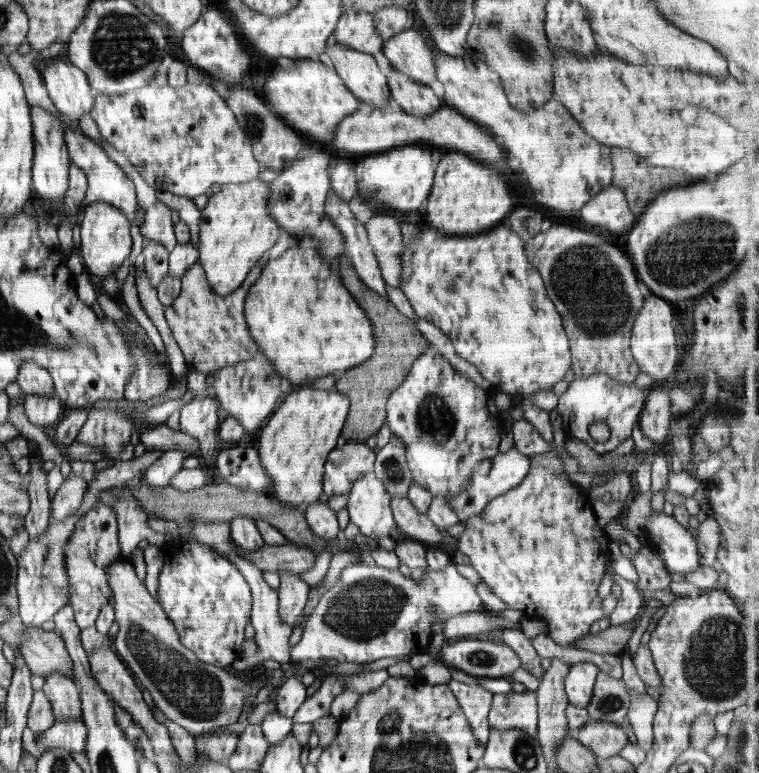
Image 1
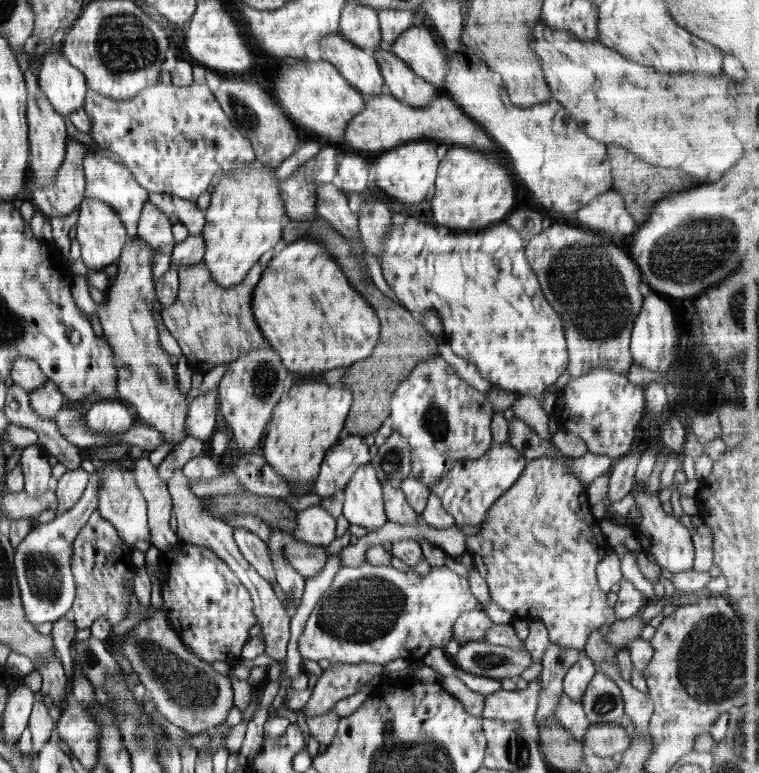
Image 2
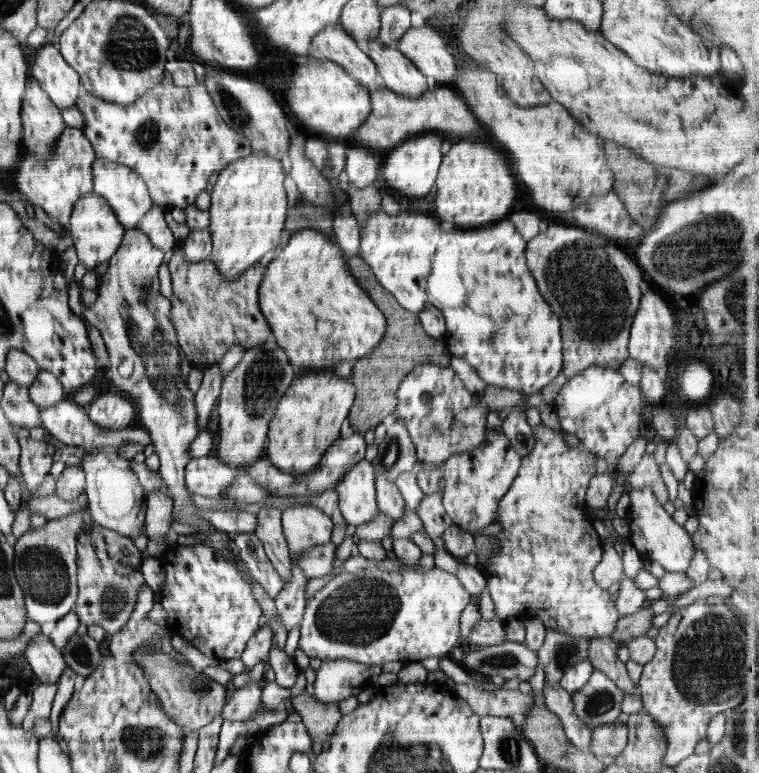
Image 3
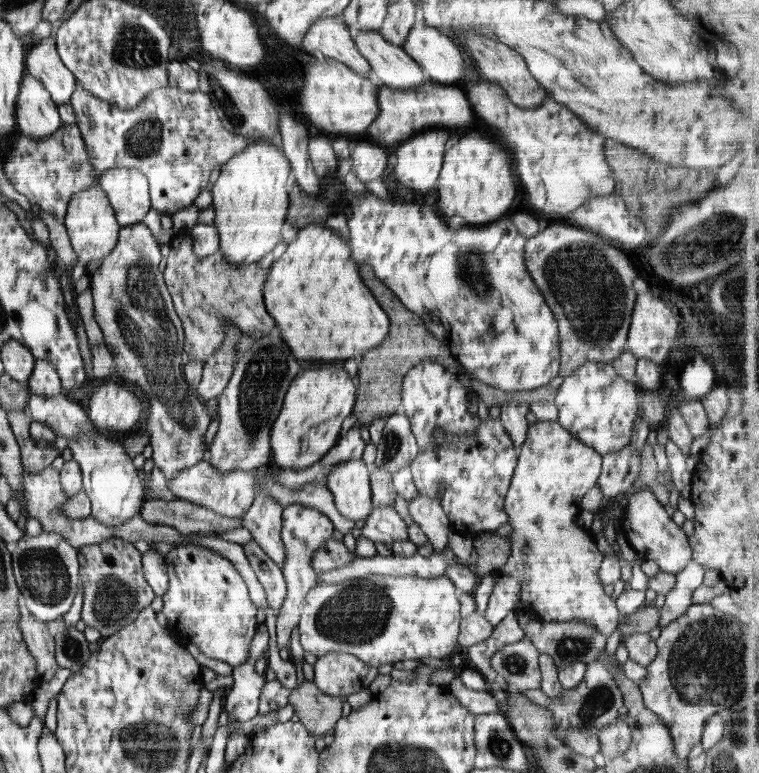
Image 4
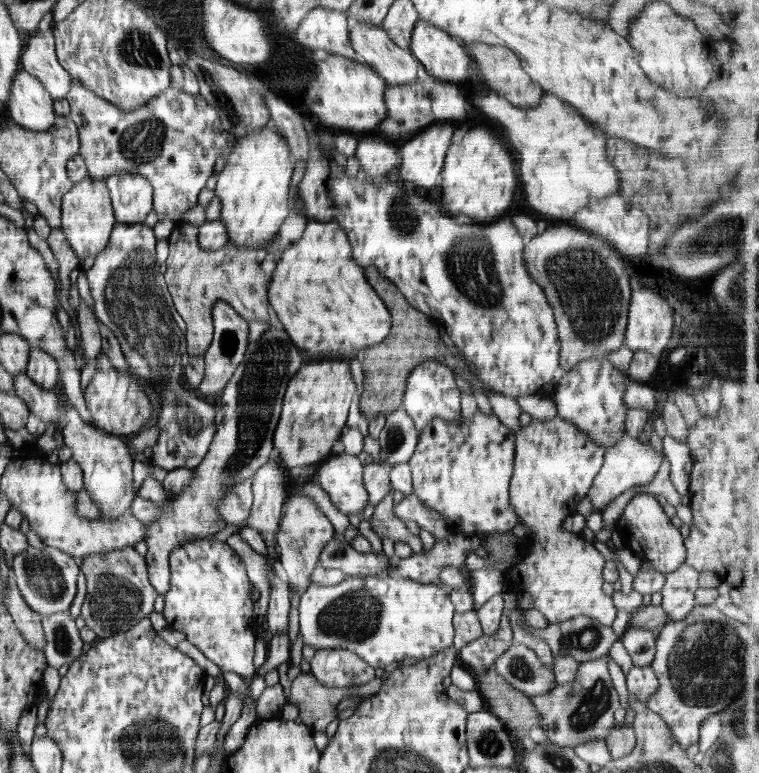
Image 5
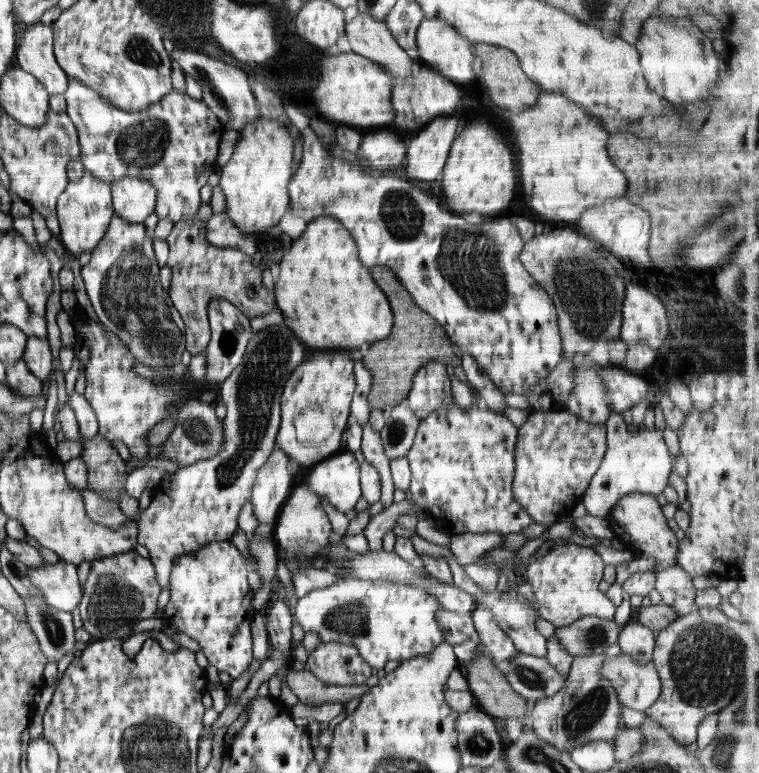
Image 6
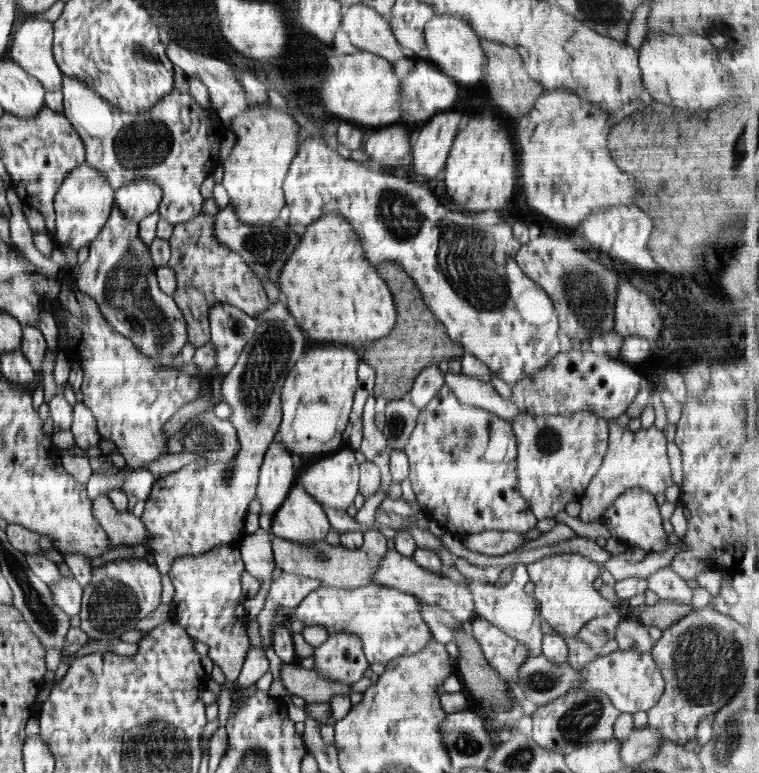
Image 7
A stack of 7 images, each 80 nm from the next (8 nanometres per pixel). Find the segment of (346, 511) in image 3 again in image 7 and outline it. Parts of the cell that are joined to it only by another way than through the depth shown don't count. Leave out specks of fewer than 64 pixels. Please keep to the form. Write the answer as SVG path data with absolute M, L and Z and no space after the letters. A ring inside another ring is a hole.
M341 448L327 456L310 460L297 471L297 484L323 505L346 511L359 492L359 464L354 453L351 448Z

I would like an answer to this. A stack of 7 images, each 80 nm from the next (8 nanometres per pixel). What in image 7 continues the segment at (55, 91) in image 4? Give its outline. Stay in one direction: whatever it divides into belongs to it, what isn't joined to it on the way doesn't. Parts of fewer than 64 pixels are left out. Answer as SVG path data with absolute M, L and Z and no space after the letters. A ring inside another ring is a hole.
M26 15L12 34L8 56L28 74L35 76L46 91L61 90L62 71L53 55L53 23L44 15Z

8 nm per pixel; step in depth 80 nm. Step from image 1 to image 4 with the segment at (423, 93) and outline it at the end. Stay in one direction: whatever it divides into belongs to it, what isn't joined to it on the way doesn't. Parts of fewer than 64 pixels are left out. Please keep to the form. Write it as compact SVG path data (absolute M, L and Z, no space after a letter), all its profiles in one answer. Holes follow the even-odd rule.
M358 31L354 42L384 87L408 91L426 82L421 66L402 47L388 42L379 31Z

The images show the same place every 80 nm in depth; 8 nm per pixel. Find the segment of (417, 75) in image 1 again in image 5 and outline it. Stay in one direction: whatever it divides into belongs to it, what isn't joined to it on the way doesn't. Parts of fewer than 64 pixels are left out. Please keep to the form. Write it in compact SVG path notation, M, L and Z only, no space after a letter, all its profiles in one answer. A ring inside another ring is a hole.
M419 19L412 33L410 48L412 56L420 62L423 74L453 84L467 78L470 57L466 48L449 32Z

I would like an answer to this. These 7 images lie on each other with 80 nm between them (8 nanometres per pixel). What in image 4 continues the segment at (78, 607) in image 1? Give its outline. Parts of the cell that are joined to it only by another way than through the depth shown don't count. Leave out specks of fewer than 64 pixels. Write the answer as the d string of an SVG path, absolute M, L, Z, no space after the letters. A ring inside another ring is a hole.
M111 536L100 544L87 544L77 551L81 586L83 588L83 607L81 620L90 627L98 629L102 636L112 636L125 625L136 621L143 608L150 606L155 592L146 582L140 553L132 542L118 536Z

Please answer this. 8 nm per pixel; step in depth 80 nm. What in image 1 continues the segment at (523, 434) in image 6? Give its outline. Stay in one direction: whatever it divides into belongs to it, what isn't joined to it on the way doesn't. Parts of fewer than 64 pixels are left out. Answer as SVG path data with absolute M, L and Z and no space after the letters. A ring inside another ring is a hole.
M532 464L528 476L524 482L511 490L508 490L503 495L497 496L491 500L486 508L478 516L469 518L462 524L463 531L457 537L457 550L463 552L470 558L471 565L476 569L482 581L484 581L500 600L505 602L506 608L514 612L522 611L524 618L529 620L540 620L548 623L548 635L551 639L562 648L572 648L572 645L578 641L581 636L585 636L591 629L593 623L597 620L602 620L607 615L602 609L602 597L598 595L598 587L605 573L605 563L611 560L610 548L608 544L610 538L606 536L604 528L598 525L594 509L592 508L592 499L587 493L583 492L583 488L576 486L574 482L570 482L556 474L554 470L548 470L543 466Z

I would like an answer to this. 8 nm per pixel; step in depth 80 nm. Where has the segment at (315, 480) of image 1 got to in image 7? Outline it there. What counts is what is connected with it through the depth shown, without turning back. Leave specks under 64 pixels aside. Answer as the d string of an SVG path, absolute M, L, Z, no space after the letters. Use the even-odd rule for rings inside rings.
M312 346L304 352L304 356L296 362L288 374L281 391L282 422L276 433L276 440L291 454L298 454L304 464L316 457L327 456L339 449L342 432L349 423L352 411L354 392L359 387L357 380L358 365L362 362L361 352L352 350L351 346Z

